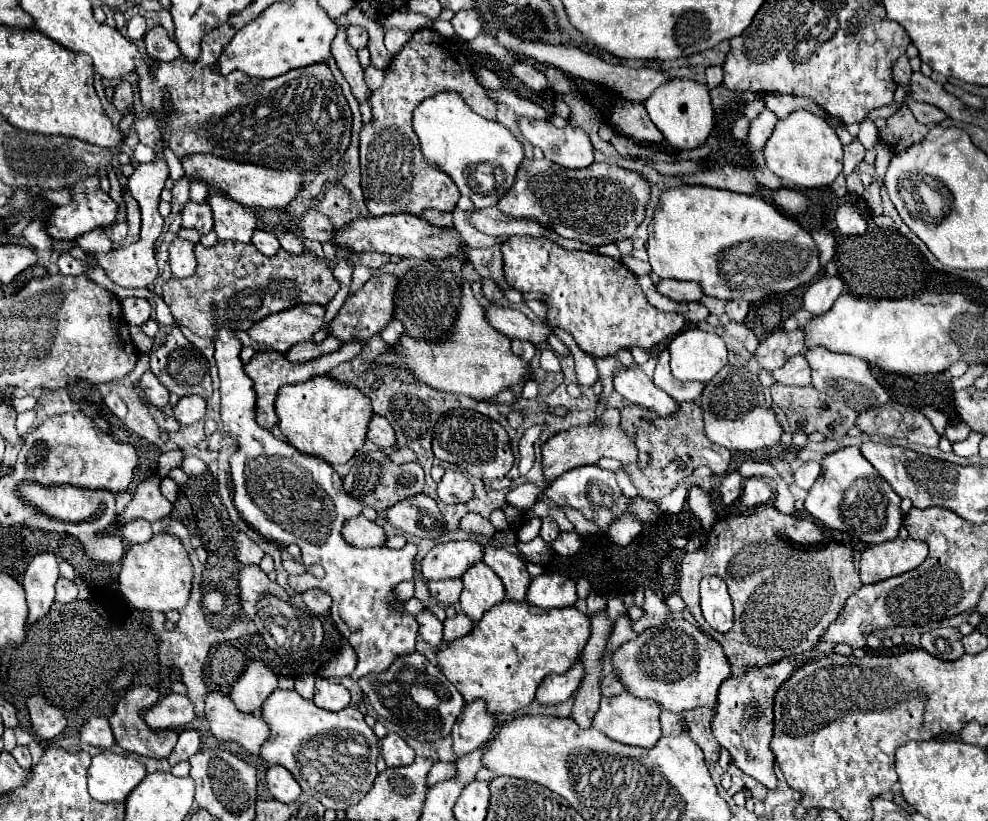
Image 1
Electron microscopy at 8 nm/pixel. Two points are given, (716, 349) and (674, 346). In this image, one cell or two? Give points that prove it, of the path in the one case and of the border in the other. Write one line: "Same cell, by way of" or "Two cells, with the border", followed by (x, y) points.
Same cell, by way of (695, 350)

